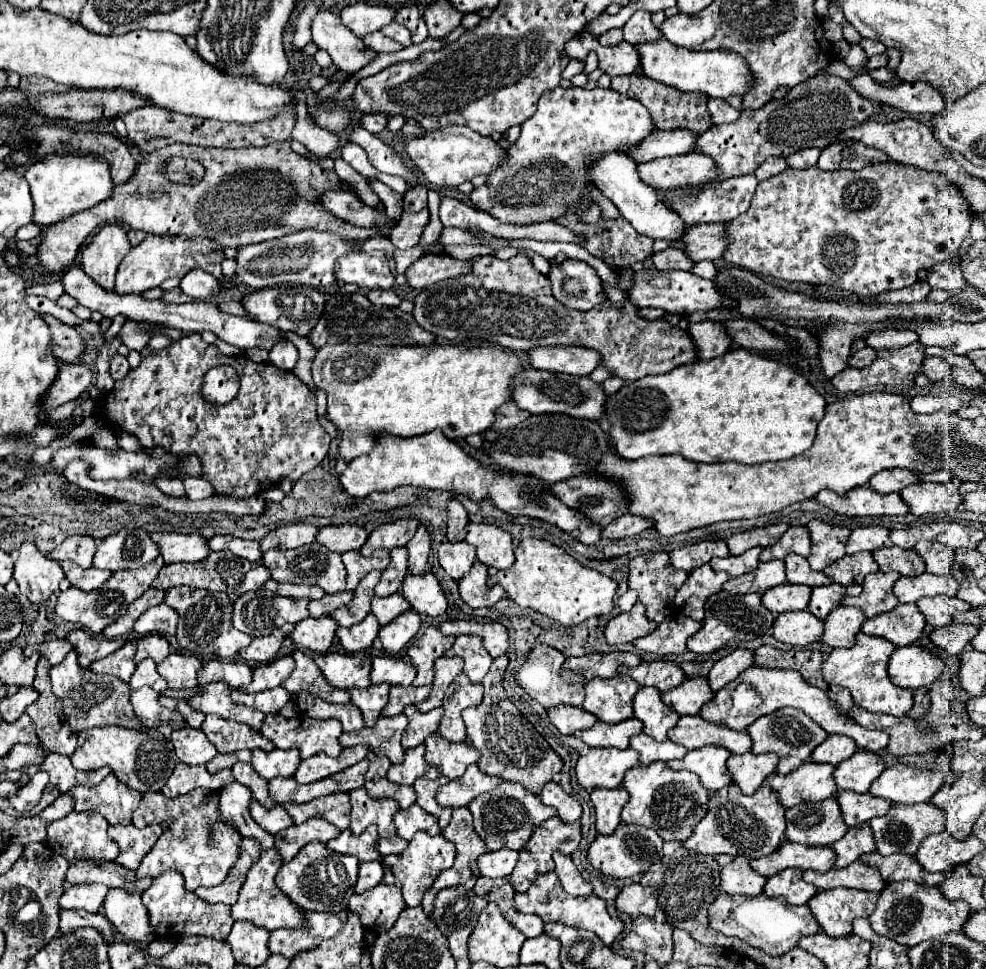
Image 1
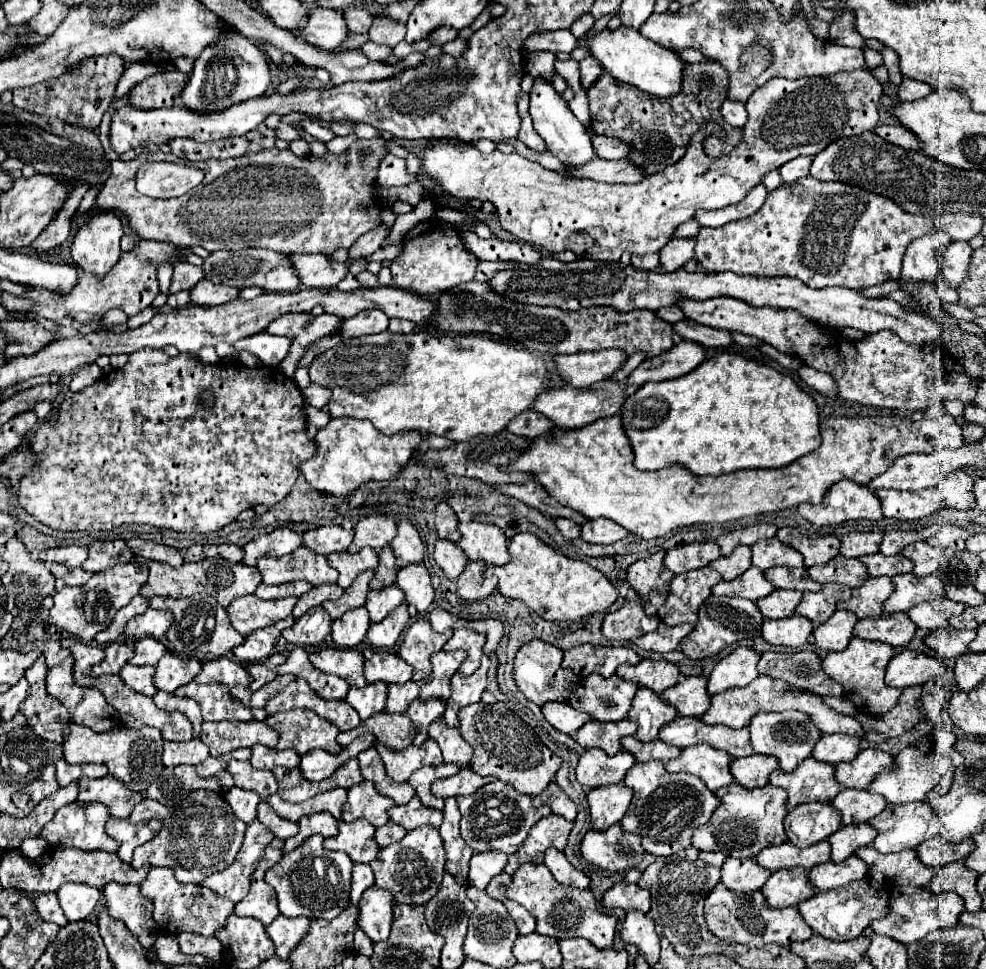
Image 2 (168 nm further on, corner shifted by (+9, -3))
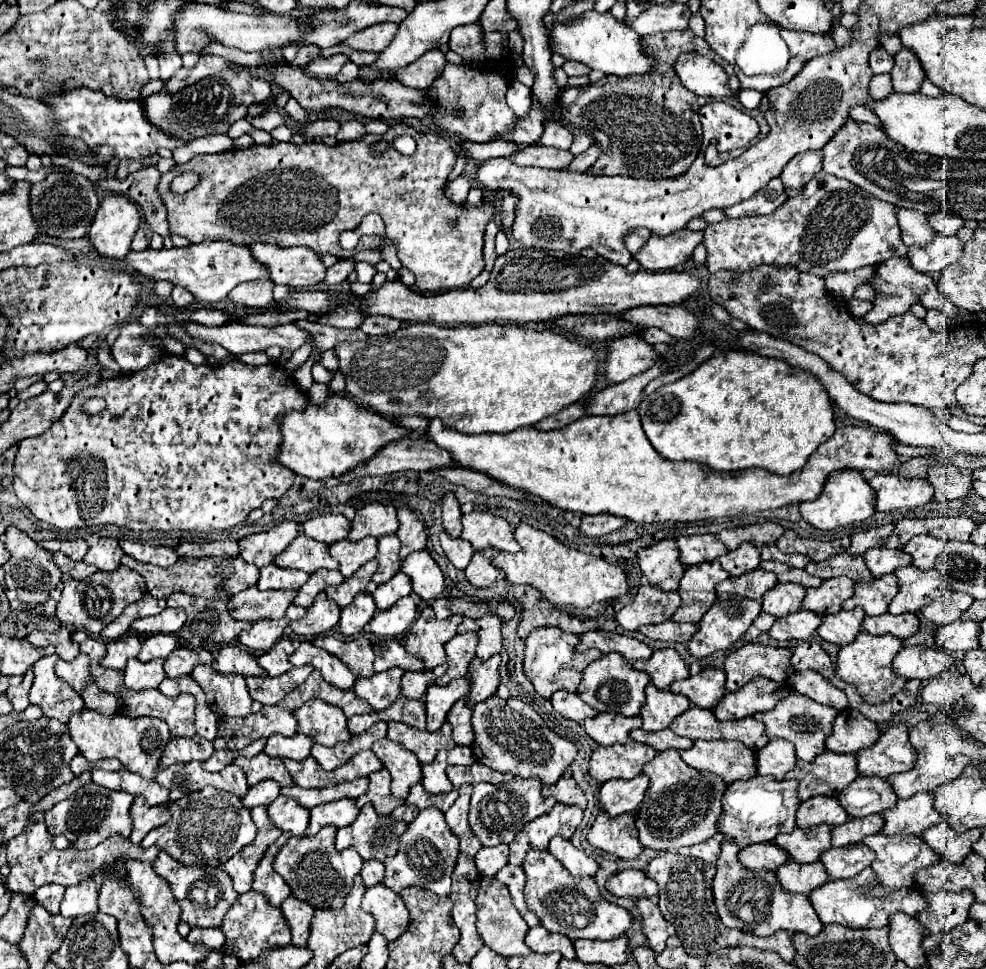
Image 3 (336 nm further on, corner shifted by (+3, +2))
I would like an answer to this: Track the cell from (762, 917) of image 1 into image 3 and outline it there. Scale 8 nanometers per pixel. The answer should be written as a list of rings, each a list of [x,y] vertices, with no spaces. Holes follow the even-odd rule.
[[[722,840],[722,852],[716,862],[718,872],[714,876],[714,904],[724,926],[756,936],[772,936],[776,930],[816,936],[822,930],[822,924],[806,896],[790,896],[780,888],[780,884],[776,884],[774,872],[752,872],[738,862],[736,854],[736,844],[732,844],[732,840]]]

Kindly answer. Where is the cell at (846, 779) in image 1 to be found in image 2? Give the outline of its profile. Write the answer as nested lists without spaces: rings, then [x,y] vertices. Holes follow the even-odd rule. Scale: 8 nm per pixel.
[[[864,749],[850,763],[836,765],[836,781],[850,789],[868,789],[870,781],[884,771],[894,769],[894,757],[880,749]]]

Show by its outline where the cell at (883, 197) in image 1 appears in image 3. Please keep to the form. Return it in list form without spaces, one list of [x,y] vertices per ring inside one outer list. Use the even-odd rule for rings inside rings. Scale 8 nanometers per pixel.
[[[820,170],[798,196],[788,198],[768,216],[724,218],[718,224],[708,224],[704,230],[704,246],[708,250],[706,264],[710,274],[720,270],[748,272],[762,264],[770,264],[794,266],[800,272],[820,278],[832,272],[878,266],[890,258],[908,256],[896,212],[898,208],[894,204]]]

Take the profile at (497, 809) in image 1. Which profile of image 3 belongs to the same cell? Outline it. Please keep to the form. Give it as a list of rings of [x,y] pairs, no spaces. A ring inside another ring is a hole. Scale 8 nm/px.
[[[512,778],[510,782],[504,784],[488,784],[480,782],[472,790],[472,800],[470,800],[470,812],[468,812],[468,824],[472,834],[482,842],[482,846],[498,846],[498,844],[510,844],[514,836],[524,830],[524,826],[542,816],[548,814],[556,800],[544,798],[540,794],[542,784],[540,780],[524,780],[524,778]]]

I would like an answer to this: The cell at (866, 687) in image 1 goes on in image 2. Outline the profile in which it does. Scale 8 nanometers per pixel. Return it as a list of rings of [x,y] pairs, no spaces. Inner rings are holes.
[[[852,637],[848,649],[826,655],[826,659],[822,661],[822,669],[830,679],[838,681],[844,687],[844,697],[852,701],[860,713],[884,715],[898,703],[898,697],[902,693],[896,687],[884,685],[884,669],[892,659],[892,655],[894,655],[892,645],[886,645],[882,641],[866,641],[866,639]]]

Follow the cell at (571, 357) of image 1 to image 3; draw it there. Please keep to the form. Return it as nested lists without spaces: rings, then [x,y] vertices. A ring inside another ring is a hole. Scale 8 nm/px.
[[[638,334],[628,338],[616,338],[606,346],[606,380],[608,384],[624,382],[630,376],[636,376],[650,368],[660,356],[654,348]]]

